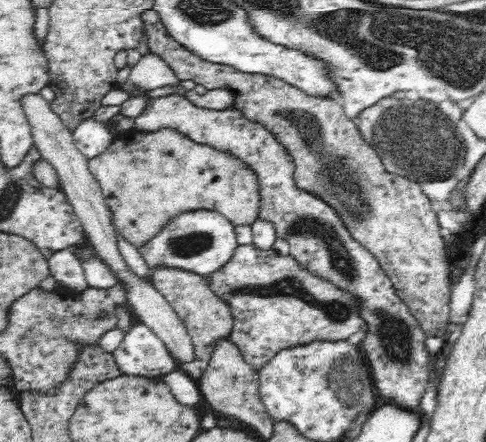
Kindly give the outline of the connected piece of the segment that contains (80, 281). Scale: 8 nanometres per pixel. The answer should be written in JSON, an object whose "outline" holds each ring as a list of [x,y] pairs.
{"outline":[[[59,249],[55,251],[49,259],[49,271],[51,277],[65,289],[65,291],[73,291],[73,293],[81,293],[83,289],[89,287],[87,279],[85,279],[85,269],[81,259],[69,251],[69,249]]]}

